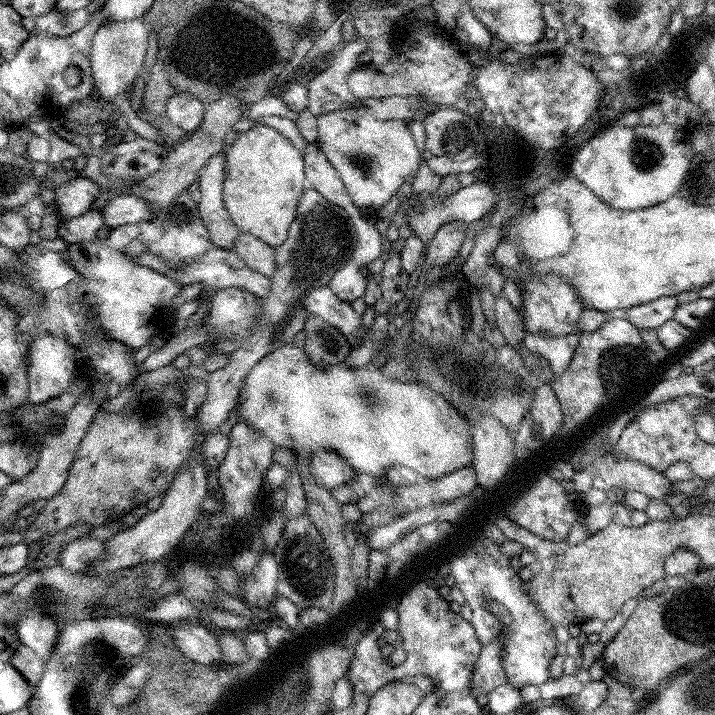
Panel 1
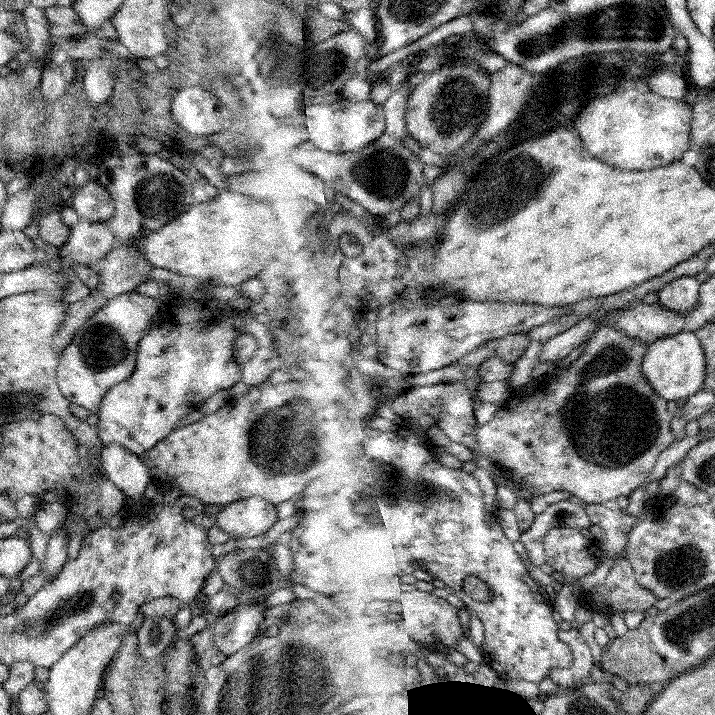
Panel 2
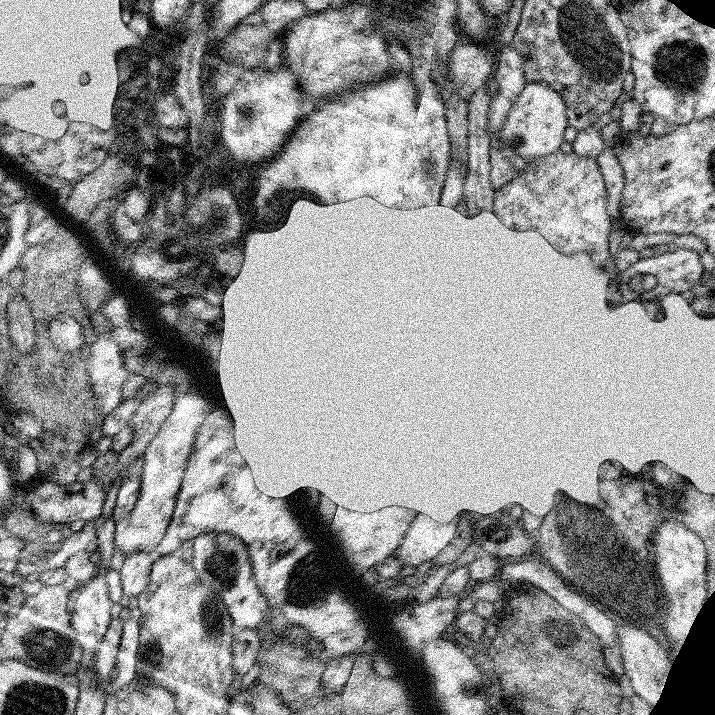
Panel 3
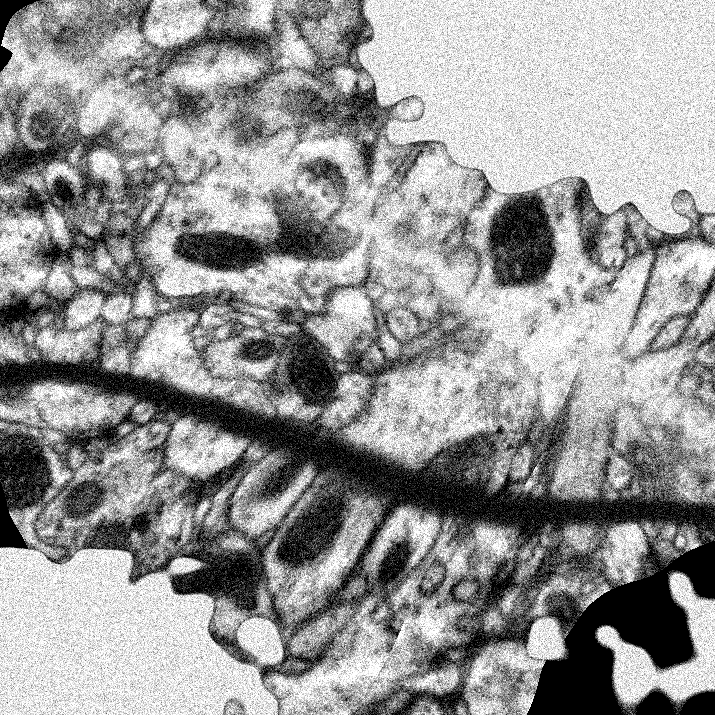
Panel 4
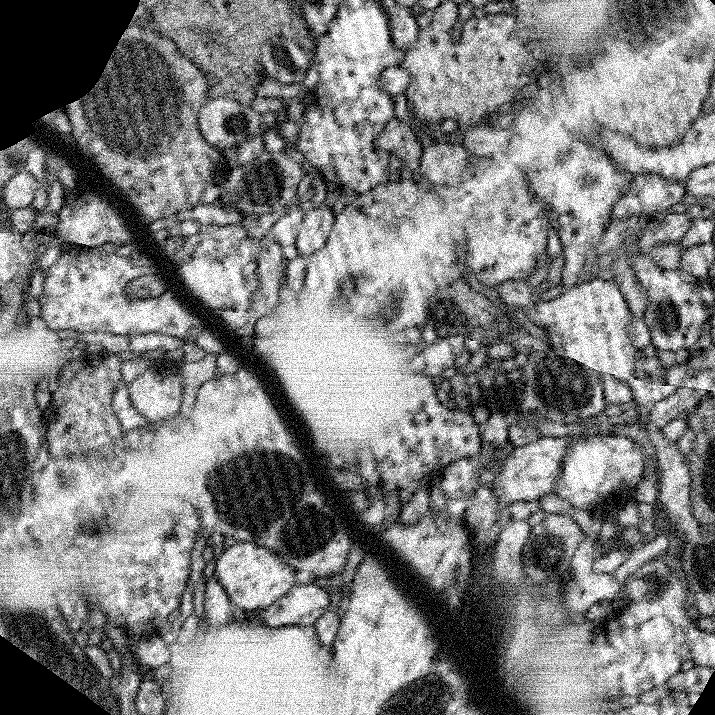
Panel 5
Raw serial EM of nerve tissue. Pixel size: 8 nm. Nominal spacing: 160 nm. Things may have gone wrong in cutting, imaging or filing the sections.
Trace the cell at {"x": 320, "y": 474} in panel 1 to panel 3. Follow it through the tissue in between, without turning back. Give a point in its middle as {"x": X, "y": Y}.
{"x": 433, "y": 530}

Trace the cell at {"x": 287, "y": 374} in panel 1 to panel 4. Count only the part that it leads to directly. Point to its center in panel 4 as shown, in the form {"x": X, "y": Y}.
{"x": 449, "y": 177}

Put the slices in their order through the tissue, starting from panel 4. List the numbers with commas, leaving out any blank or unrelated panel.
4, 3, 2, 5, 1

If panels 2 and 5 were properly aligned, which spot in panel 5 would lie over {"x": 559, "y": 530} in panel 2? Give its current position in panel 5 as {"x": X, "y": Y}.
{"x": 166, "y": 398}

